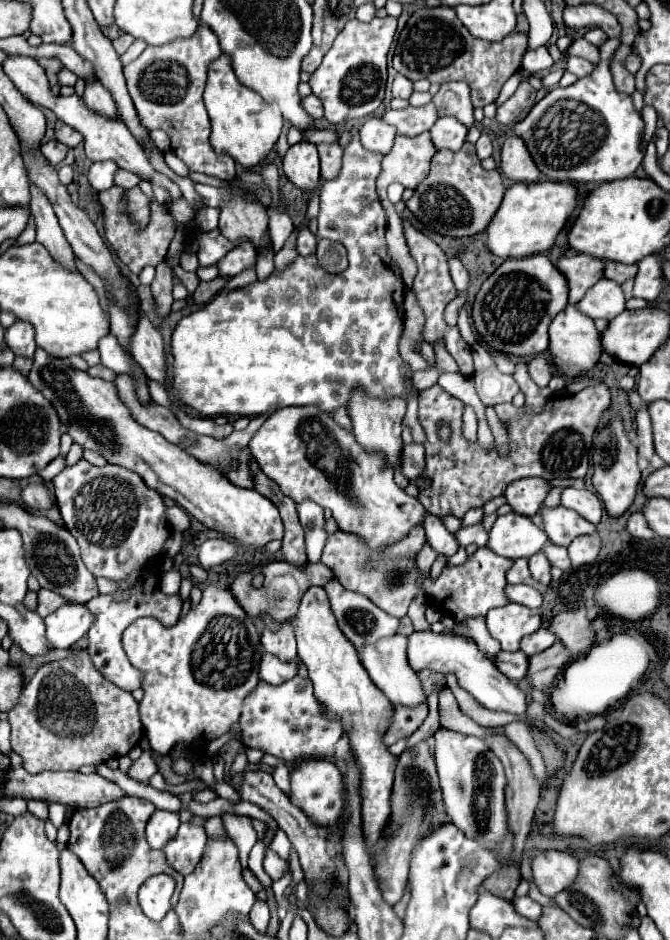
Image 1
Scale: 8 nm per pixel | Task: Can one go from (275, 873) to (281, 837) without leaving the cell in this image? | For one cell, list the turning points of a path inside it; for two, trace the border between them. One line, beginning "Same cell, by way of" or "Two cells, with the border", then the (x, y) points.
Two cells, with the border (269, 846), (272, 847), (273, 851), (275, 851), (275, 853), (277, 853), (277, 855), (279, 855), (281, 859), (284, 859), (289, 864)

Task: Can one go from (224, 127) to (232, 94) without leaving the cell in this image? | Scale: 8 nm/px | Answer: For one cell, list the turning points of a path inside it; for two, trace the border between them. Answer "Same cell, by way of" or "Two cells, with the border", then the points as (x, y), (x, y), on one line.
Same cell, by way of (232, 111)

